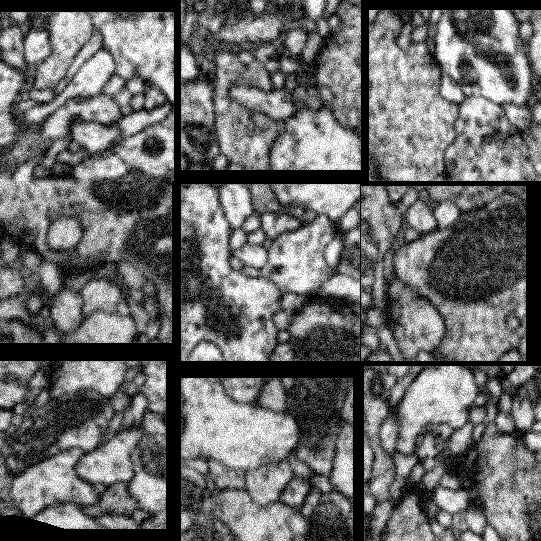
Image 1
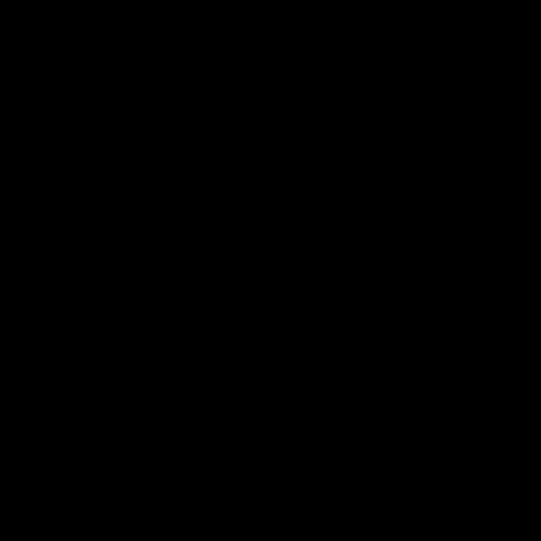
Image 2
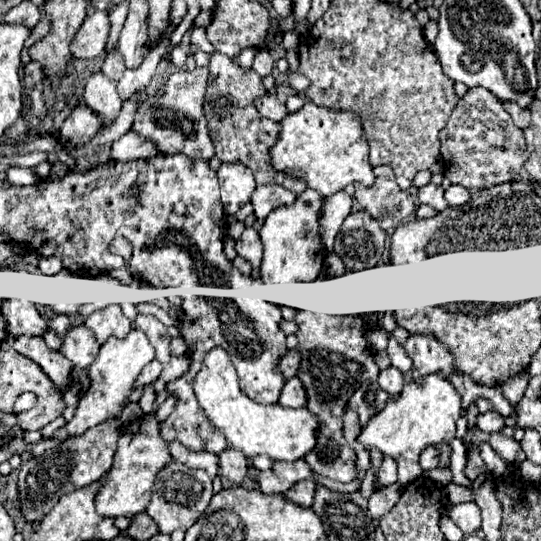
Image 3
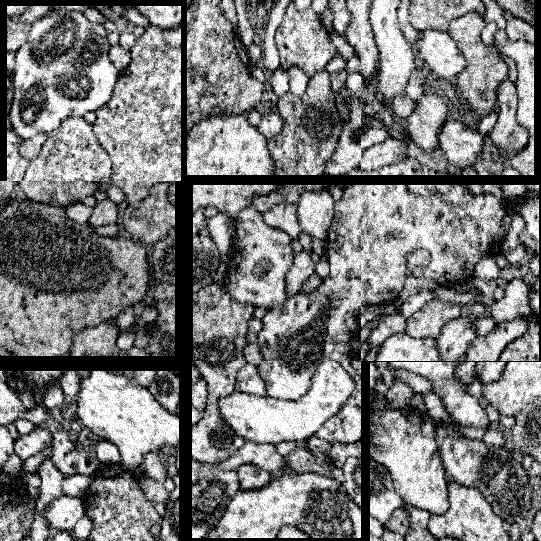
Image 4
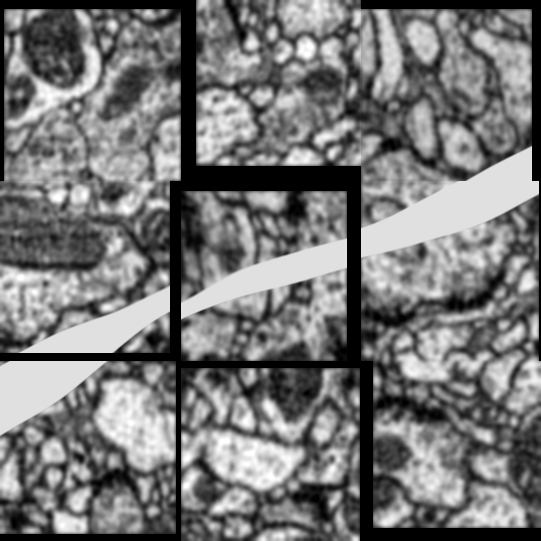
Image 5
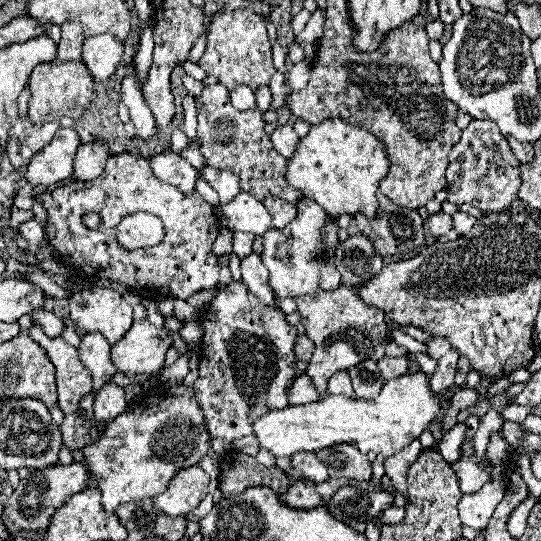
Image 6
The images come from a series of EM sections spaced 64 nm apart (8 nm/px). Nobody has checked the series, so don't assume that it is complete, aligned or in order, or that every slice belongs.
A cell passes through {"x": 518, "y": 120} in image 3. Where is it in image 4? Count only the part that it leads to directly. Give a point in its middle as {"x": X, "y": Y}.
{"x": 31, "y": 147}

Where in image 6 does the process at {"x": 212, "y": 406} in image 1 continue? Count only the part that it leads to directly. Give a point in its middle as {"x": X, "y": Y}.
{"x": 405, "y": 407}

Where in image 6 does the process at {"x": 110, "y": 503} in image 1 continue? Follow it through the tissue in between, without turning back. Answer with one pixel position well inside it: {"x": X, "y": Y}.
{"x": 165, "y": 527}

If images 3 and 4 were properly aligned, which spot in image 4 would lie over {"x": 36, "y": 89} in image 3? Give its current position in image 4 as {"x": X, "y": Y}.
{"x": 500, "y": 99}

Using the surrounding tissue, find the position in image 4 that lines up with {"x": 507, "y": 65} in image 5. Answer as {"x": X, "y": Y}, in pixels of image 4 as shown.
{"x": 527, "y": 72}

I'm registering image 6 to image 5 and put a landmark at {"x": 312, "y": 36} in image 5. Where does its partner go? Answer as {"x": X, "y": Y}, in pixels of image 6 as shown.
{"x": 235, "y": 82}

